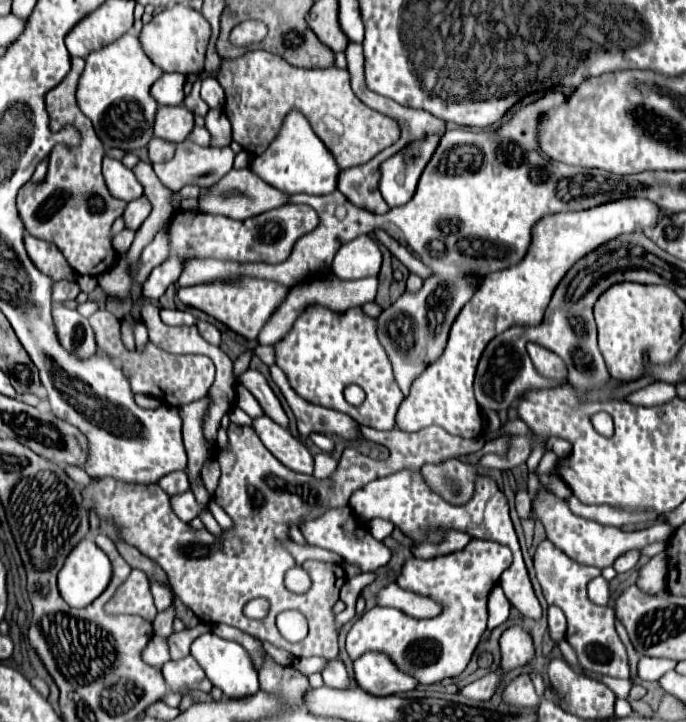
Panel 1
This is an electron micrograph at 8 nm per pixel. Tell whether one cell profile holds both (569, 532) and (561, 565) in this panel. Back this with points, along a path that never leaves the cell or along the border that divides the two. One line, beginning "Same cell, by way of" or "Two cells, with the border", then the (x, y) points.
Two cells, with the border (547, 539), (555, 544), (556, 547), (559, 547), (559, 550), (562, 550), (569, 558), (575, 560), (575, 562), (602, 569)

